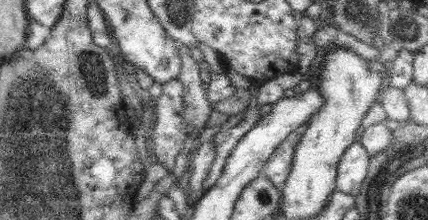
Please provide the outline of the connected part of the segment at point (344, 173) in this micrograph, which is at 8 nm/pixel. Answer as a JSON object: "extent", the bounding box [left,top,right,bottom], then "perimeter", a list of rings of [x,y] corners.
{"extent":[336,140,370,198],"perimeter":[[[357,140],[351,144],[341,156],[338,163],[336,185],[337,190],[354,198],[367,177],[370,155]]]}

